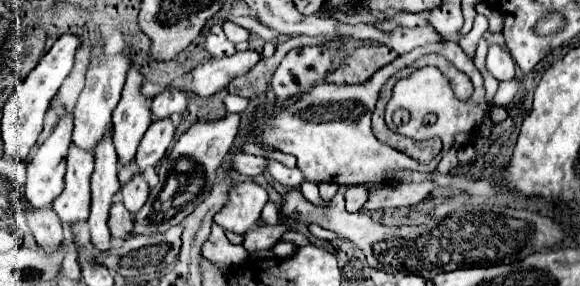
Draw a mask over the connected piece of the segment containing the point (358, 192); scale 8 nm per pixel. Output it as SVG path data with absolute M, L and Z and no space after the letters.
M349 187L346 192L346 211L360 211L366 199L368 193L364 187Z

